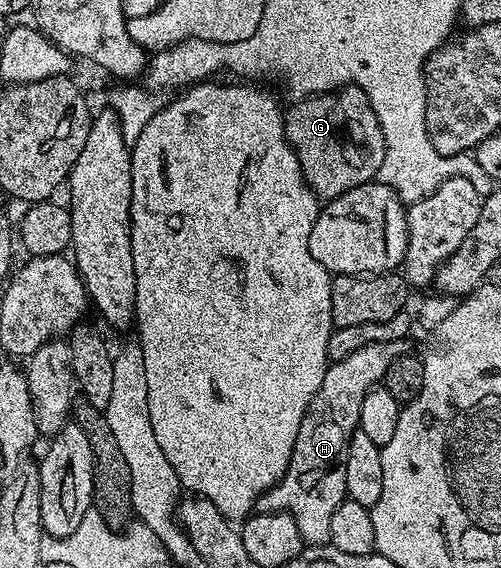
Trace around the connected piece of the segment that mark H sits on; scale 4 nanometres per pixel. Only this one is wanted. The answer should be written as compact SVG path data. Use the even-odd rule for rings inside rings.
M369 343L355 349L351 357L343 357L343 361L326 367L323 385L319 385L319 393L315 393L299 425L287 473L276 487L259 497L256 514L286 511L299 525L302 544L329 543L331 516L347 497L347 449L351 437L359 430L359 409L363 406L363 397L367 397L367 393L384 380L387 365L391 365L398 353L397 343Z

